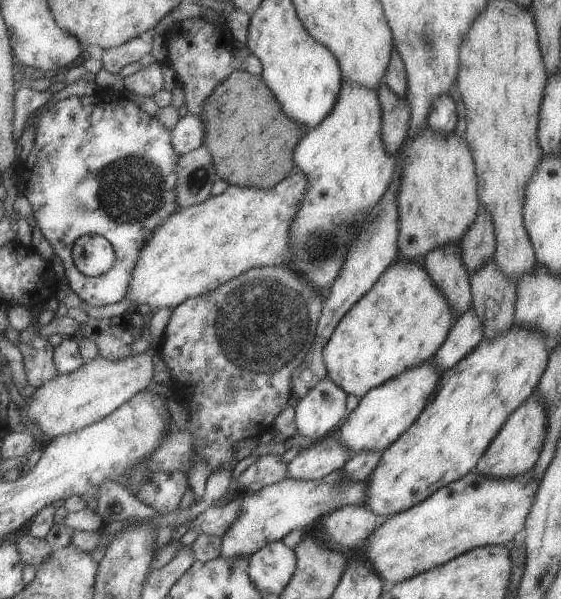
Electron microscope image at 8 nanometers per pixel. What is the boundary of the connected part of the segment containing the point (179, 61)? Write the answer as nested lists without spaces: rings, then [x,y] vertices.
[[[200,16],[186,18],[175,27],[175,33],[167,39],[166,62],[174,71],[174,77],[185,94],[186,111],[199,116],[203,111],[211,92],[232,71],[243,70],[252,75],[260,75],[262,65],[251,52],[243,59],[238,58],[233,45],[236,41],[230,37],[229,30],[221,24],[209,23]]]

